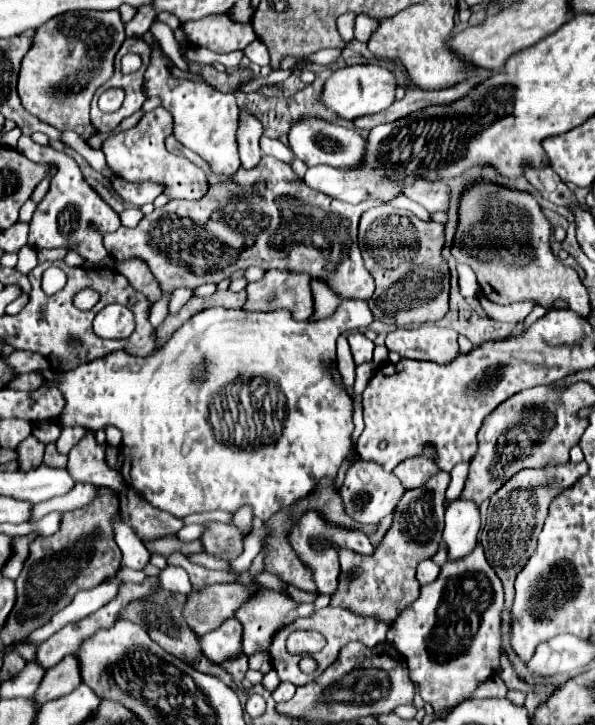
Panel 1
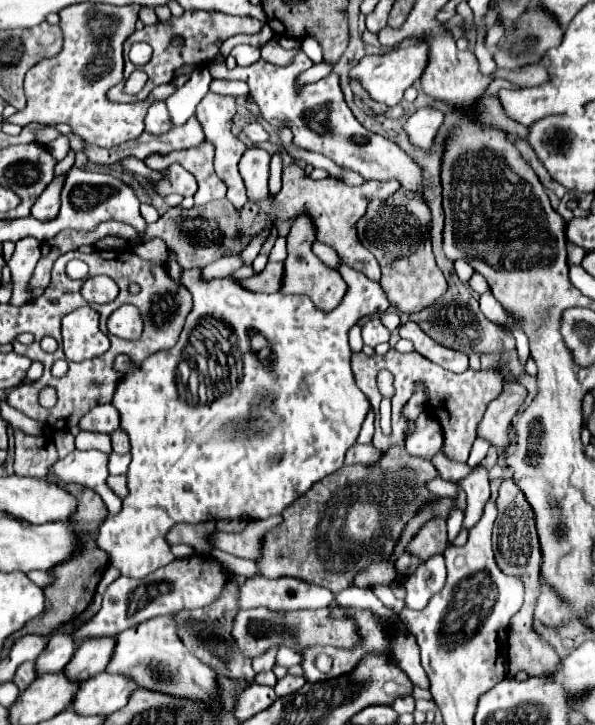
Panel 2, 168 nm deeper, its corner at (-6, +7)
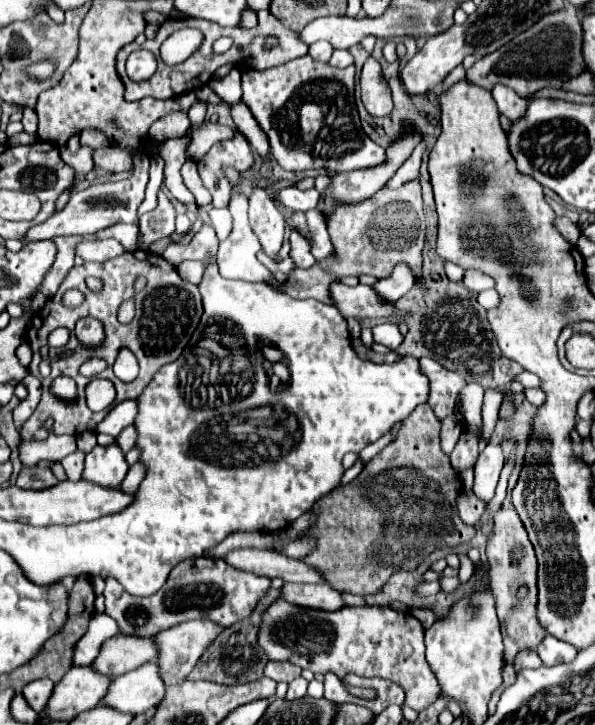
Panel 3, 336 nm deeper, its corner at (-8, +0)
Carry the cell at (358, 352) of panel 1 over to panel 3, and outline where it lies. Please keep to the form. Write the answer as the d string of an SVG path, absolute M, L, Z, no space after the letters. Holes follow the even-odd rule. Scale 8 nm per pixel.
M388 322L388 324L374 326L374 340L376 340L376 342L380 342L380 344L384 344L384 346L388 346L390 350L396 350L396 348L402 344L404 336L400 334L398 324Z

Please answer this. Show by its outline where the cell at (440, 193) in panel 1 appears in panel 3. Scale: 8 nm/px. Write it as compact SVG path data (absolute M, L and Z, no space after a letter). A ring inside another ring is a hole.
M300 56L284 66L268 68L262 72L246 70L242 72L242 102L250 108L260 128L268 136L270 156L284 168L292 172L324 168L328 172L344 172L344 170L360 170L372 168L386 160L384 150L374 144L362 130L358 120L358 108L354 102L354 64L348 68L334 68L326 62L316 62L312 56Z

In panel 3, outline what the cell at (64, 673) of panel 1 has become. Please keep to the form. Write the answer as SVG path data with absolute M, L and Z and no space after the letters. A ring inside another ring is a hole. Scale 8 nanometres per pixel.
M118 634L112 640L104 642L100 656L92 662L92 668L100 674L120 676L146 662L156 660L158 660L158 648L152 638L140 640L136 636Z

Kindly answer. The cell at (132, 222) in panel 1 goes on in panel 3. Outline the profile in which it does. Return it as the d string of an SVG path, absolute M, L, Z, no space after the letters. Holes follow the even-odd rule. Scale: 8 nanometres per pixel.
M158 192L158 206L140 218L140 246L142 246L142 250L150 250L150 246L162 238L170 238L174 234L174 230L176 230L176 210L174 210L172 202L166 198L166 194Z

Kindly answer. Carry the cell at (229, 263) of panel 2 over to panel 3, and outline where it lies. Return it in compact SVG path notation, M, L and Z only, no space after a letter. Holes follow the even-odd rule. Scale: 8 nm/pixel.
M234 190L228 208L230 208L230 214L234 218L234 230L224 242L220 242L220 248L218 248L220 274L224 278L238 278L238 280L246 280L246 282L266 282L268 286L274 286L276 290L284 290L282 284L272 276L272 272L256 258L256 252L260 250L260 242L256 240L256 236L254 236L254 232L252 232L252 228L248 224L248 214L246 214L248 198L242 192Z

